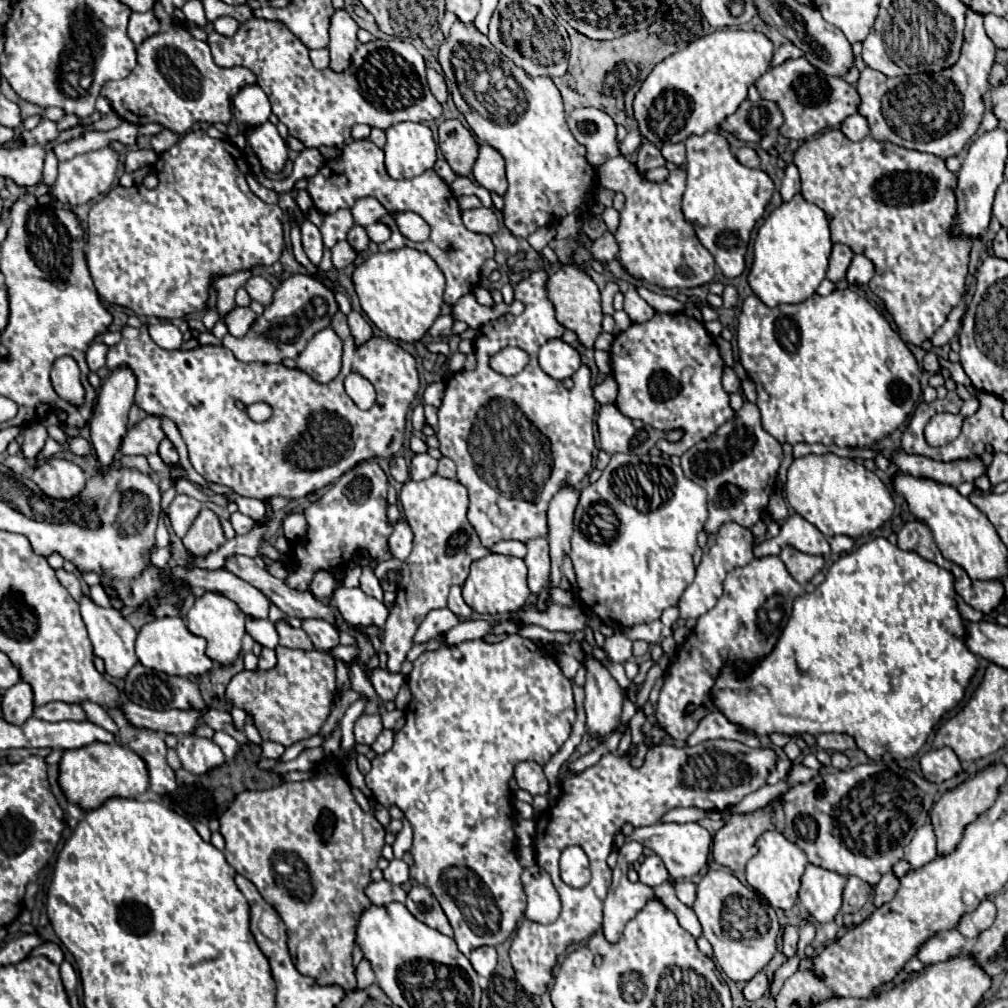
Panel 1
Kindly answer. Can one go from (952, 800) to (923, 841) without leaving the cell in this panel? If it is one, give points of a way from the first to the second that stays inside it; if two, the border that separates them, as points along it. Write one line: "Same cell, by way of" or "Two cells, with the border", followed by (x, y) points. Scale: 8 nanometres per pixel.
Two cells, with the border (929, 821), (931, 822), (931, 825), (933, 826), (933, 831), (935, 832), (936, 850), (938, 856)

